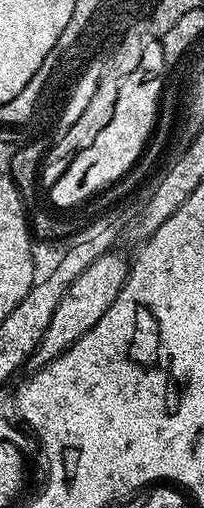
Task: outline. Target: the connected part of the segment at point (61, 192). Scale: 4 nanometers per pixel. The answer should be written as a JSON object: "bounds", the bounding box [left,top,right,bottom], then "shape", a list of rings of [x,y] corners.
{"bounds":[51,46,166,207],"shape":[[[148,46],[144,51],[140,70],[136,73],[131,72],[123,81],[123,90],[118,93],[117,103],[114,104],[112,123],[90,148],[72,156],[71,161],[64,166],[62,174],[58,176],[57,182],[51,186],[53,207],[79,207],[79,202],[86,201],[91,194],[96,196],[108,190],[140,161],[157,123],[161,94],[166,85],[164,69],[166,63],[162,56],[162,47]]]}

